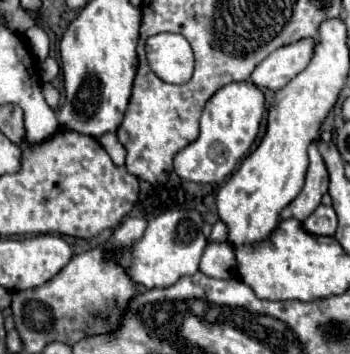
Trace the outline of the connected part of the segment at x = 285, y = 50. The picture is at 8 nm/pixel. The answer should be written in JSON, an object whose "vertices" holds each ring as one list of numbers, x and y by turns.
{"vertices":[[304,38,290,46,282,46,274,50,260,66,256,66,250,80,260,88,280,90,308,66,310,58,314,56,314,42,318,40]]}

